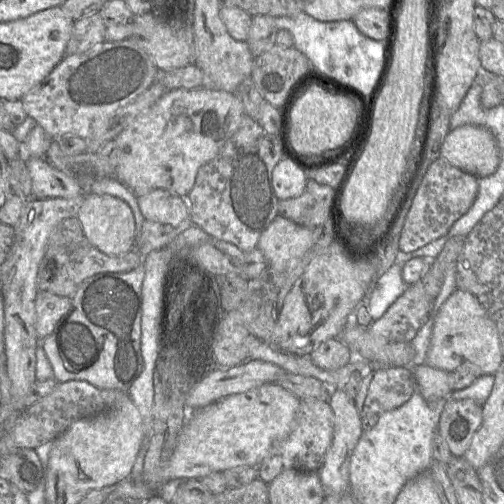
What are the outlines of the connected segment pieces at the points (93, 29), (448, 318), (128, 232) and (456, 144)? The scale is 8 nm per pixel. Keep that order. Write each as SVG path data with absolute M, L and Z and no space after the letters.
M94 13L74 22L70 40L66 46L65 56L80 54L102 44L106 28L99 13Z
M456 289L442 304L435 317L425 363L450 373L469 362L475 364L483 375L493 375L502 360L495 322L473 294Z
M86 193L77 217L84 236L101 252L109 256L123 255L136 244L136 223L129 205L120 198L108 194Z
M475 125L449 130L440 157L477 177L493 174L500 162L500 152L493 134Z

